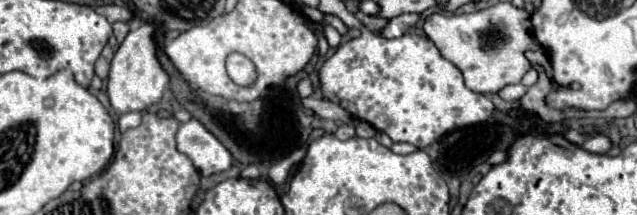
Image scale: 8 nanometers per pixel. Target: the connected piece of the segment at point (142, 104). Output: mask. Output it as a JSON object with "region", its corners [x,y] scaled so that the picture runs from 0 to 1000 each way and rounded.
{"region":[[[223,107],[217,135],[198,163],[192,209],[179,247],[166,433],[176,507],[185,526],[235,507],[239,488],[251,479],[257,414],[264,405],[264,340],[254,321],[254,302],[245,274],[245,200],[239,181],[239,153],[242,153],[242,116]]]}

